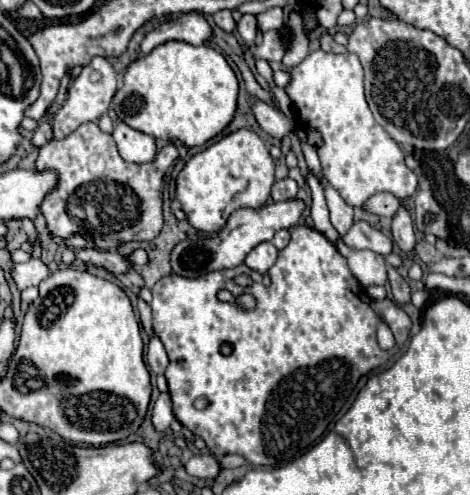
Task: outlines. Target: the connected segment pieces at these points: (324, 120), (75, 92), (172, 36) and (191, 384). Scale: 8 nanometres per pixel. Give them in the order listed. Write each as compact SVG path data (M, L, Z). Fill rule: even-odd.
M316 50L316 52L310 52L300 64L288 68L288 74L290 74L290 82L284 90L292 100L296 120L304 128L312 128L312 130L320 132L322 146L316 148L318 158L322 162L324 176L338 190L338 194L350 206L362 206L372 194L382 192L382 190L392 192L398 198L408 198L412 194L412 180L410 178L416 178L416 174L404 164L404 152L388 136L388 132L384 128L380 128L380 124L376 124L376 120L366 104L364 84L362 84L364 74L362 74L362 66L360 66L358 56L350 54L350 52L332 54L332 52Z
M94 56L90 60L90 64L84 66L82 74L70 82L66 102L62 104L62 108L52 118L54 138L64 138L64 136L72 134L80 124L96 122L102 114L106 114L110 108L110 102L116 94L116 88L118 88L118 82L116 82L116 72L114 72L112 64L102 56Z
M188 12L174 20L164 22L158 28L154 28L152 32L148 32L140 44L140 54L148 54L156 46L170 42L170 40L180 40L180 42L188 42L192 46L200 46L200 44L204 44L204 40L208 40L210 32L212 32L210 24L206 22L206 18L202 14Z
M304 224L292 228L292 238L288 242L288 246L284 250L280 250L278 254L278 260L276 264L268 270L268 276L272 280L272 286L266 288L262 284L262 276L254 270L250 270L248 266L240 264L236 268L230 268L230 270L218 270L218 272L208 272L206 276L202 278L182 278L182 276L176 276L176 274L170 274L170 276L164 276L160 278L154 288L152 288L152 316L154 316L154 332L156 336L162 340L166 352L168 352L168 358L170 358L170 364L164 372L166 380L168 380L168 390L170 390L170 398L172 398L172 404L174 404L174 416L182 422L182 426L186 426L188 430L192 430L196 436L200 436L208 450L214 454L214 456L222 456L222 454L240 454L244 456L250 464L254 466L280 466L280 464L288 464L296 458L300 458L304 452L308 452L308 448L312 448L316 444L316 440L328 430L328 426L334 422L336 414L340 412L340 408L344 406L344 402L348 400L348 396L354 392L358 380L368 374L370 370L374 368L380 368L384 362L386 362L386 352L378 346L376 342L376 330L378 330L378 322L384 320L394 338L396 338L396 352L404 346L408 334L410 334L410 328L412 328L412 322L410 322L410 316L392 300L382 300L382 302L376 302L372 300L364 288L358 284L358 280L352 276L352 272L348 270L348 264L344 260L344 256L336 250L336 246L326 240L326 236L314 228L308 228ZM242 272L248 272L254 280L254 286L250 288L242 288L238 284L234 284L234 276L242 274ZM222 288L228 288L234 296L238 294L252 294L254 298L258 298L258 306L256 310L244 310L240 308L236 302L218 302L216 298L216 292L222 290ZM184 358L184 364L178 364L178 360ZM198 398L208 398L210 400L210 406L204 408L204 410L196 410L194 408L194 402Z

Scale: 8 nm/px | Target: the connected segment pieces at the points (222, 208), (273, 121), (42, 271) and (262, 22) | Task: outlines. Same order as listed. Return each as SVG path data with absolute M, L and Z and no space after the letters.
M242 128L194 154L176 176L176 198L190 226L198 232L218 232L238 208L260 208L274 184L274 160L268 144L252 130Z
M256 100L254 102L254 116L260 124L260 128L270 134L276 140L282 140L284 136L288 136L290 132L294 132L294 122L292 118L288 118L284 112L270 108L266 102Z
M30 258L28 262L14 264L12 268L12 280L16 282L18 290L24 290L28 286L38 286L44 278L48 278L48 268L40 258Z
M270 8L262 14L256 16L258 20L258 26L262 32L266 30L280 30L284 26L284 14L282 14L282 8Z

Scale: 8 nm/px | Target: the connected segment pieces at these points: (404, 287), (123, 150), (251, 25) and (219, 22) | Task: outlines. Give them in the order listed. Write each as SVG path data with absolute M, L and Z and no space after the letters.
M388 264L388 282L392 286L392 294L394 294L394 300L398 304L402 302L410 302L410 286L406 284L406 280L398 274L398 270L394 266Z
M120 122L114 128L112 136L114 136L114 140L118 144L118 152L124 160L142 164L142 162L152 162L156 158L156 144L154 144L152 136L148 136L140 130L134 130L124 122Z
M250 14L242 16L242 20L238 22L238 32L240 32L240 38L246 44L254 42L254 38L256 38L256 22L250 22Z
M220 10L220 12L216 12L214 16L214 22L216 22L216 26L218 28L222 28L224 32L234 32L234 28L236 28L236 22L234 22L234 18L232 18L232 12L230 10Z

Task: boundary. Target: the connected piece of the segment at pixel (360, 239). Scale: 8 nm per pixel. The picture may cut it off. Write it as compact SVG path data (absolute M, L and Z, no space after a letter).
M356 222L348 230L348 234L344 236L344 242L354 250L368 248L368 250L378 252L382 256L388 256L392 252L392 248L394 248L394 242L386 234L382 234L380 230L370 226L368 222Z

